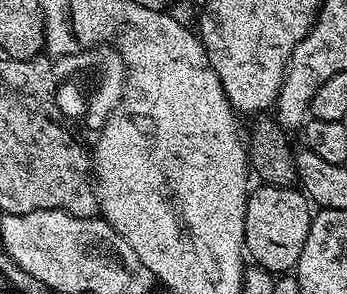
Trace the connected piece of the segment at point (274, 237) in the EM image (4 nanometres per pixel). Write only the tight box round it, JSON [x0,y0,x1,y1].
[243,185,313,276]

